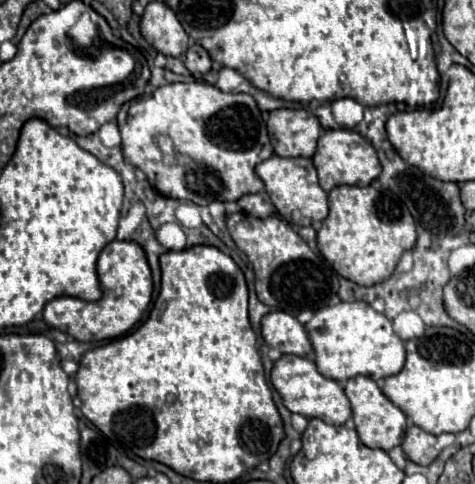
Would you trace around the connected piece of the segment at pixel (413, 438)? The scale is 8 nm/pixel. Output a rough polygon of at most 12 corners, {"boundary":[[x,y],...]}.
{"boundary":[[416,425],[406,429],[402,449],[418,465],[430,465],[440,453],[436,437]]}

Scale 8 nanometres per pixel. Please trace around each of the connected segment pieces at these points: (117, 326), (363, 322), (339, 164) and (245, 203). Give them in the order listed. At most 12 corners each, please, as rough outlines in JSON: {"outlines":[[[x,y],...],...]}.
{"outlines":[[[134,241],[98,257],[98,301],[56,297],[44,321],[76,341],[140,321],[152,273]],[[364,301],[304,327],[328,379],[382,379],[404,367],[392,321]],[[324,131],[312,163],[320,187],[364,187],[380,175],[370,141]],[[266,191],[242,195],[236,203],[254,217],[276,213]]]}

